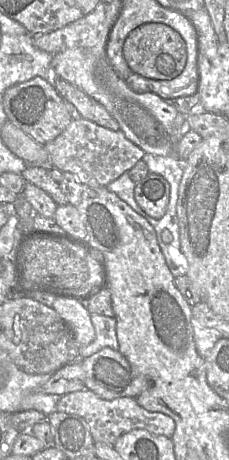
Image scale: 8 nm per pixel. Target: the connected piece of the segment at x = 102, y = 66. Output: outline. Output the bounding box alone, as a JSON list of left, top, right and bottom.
[52,48,179,156]

